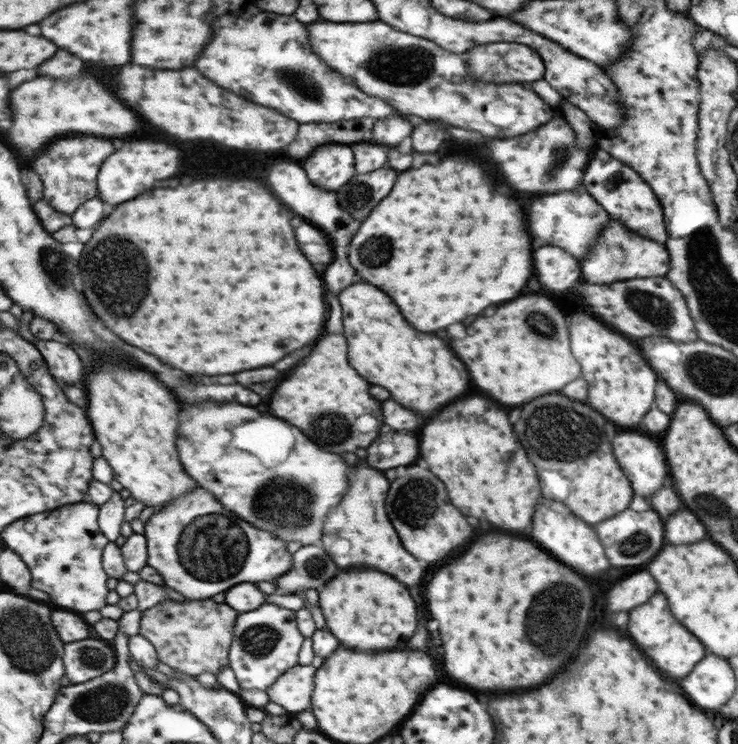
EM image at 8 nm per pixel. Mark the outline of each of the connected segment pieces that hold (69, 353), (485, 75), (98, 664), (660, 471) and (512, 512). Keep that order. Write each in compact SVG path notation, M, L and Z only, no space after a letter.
M32 338L32 341L45 357L50 372L55 378L65 380L67 384L77 384L83 380L85 376L83 360L70 344L67 346L68 343L60 338L51 340Z
M495 42L462 55L473 78L483 82L533 82L543 76L543 62L527 46Z
M79 640L66 644L65 672L71 684L83 684L113 670L117 656L105 640Z
M621 432L613 438L613 450L617 450L617 462L625 466L625 474L633 482L635 496L651 496L663 486L665 456L653 440L635 432Z
M471 396L441 410L437 418L431 418L423 426L419 454L433 466L433 474L449 486L449 498L453 498L453 506L457 506L461 514L515 534L531 526L531 516L541 496L539 482L533 464L527 460L507 422L505 410L495 402Z

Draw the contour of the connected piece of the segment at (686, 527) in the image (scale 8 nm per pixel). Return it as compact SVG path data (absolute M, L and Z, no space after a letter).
M679 510L671 518L665 518L665 534L669 534L669 544L695 544L703 540L705 532L693 514Z

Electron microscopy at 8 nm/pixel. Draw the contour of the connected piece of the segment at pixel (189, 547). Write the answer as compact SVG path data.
M195 490L189 498L181 498L181 502L167 506L163 512L154 512L144 524L144 535L148 540L149 565L165 577L167 587L191 601L213 598L239 582L259 582L281 576L289 570L293 560L285 542L267 530L257 530L249 526L249 522L239 520L233 510L227 510L207 490Z

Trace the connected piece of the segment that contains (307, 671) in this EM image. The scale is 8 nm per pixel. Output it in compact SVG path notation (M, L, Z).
M312 665L292 666L266 690L268 701L284 708L287 713L303 712L312 708L316 668Z

